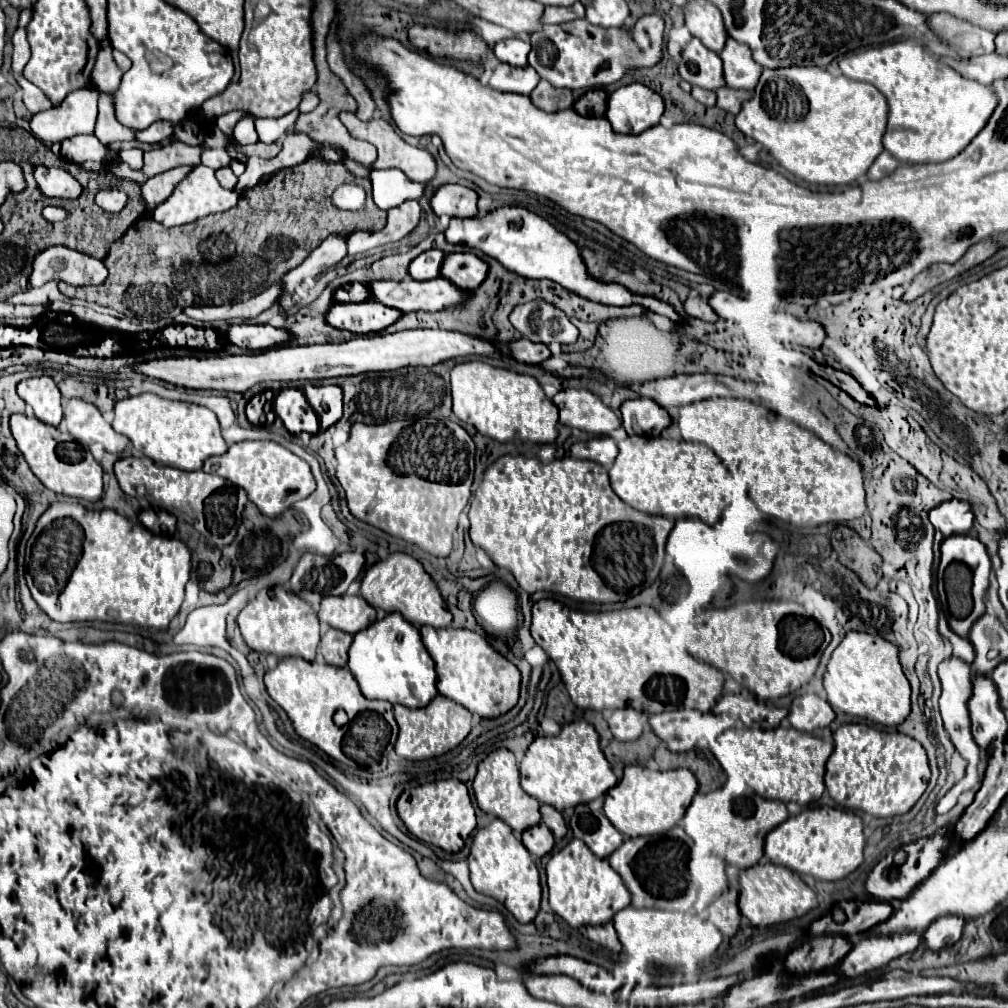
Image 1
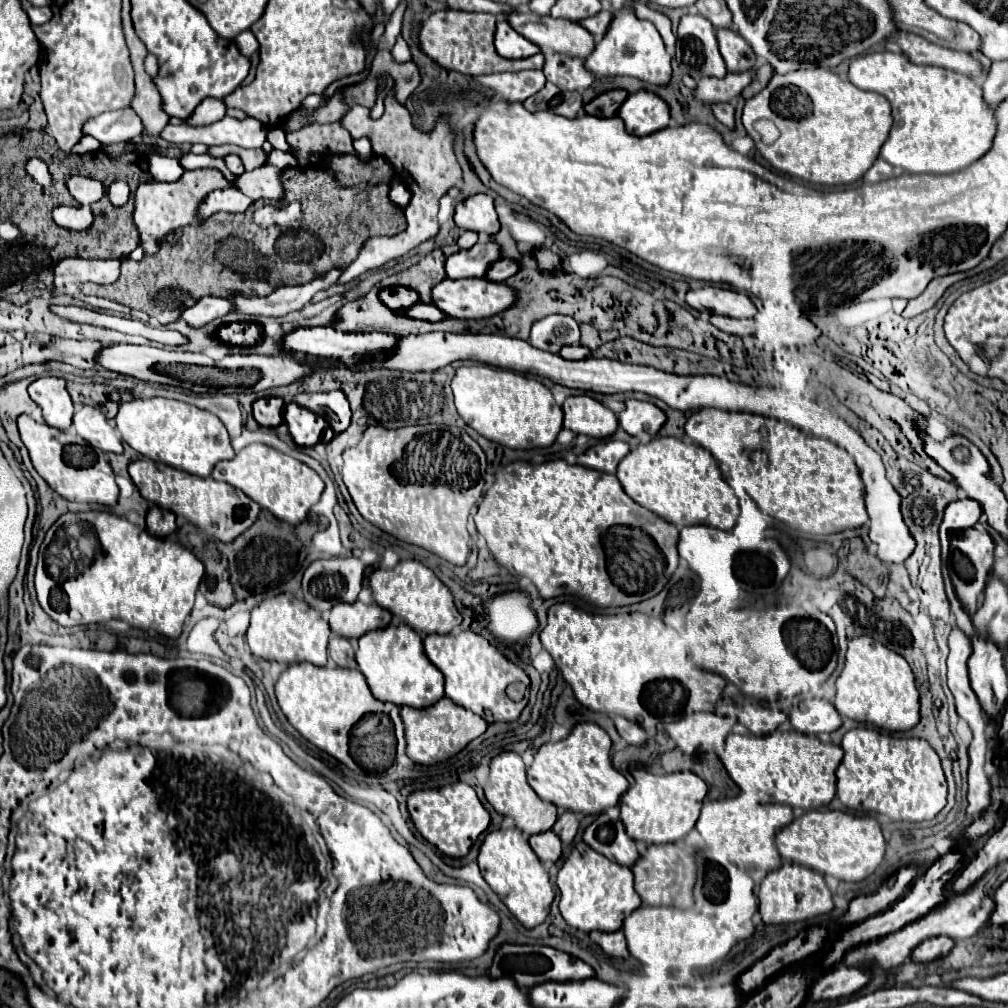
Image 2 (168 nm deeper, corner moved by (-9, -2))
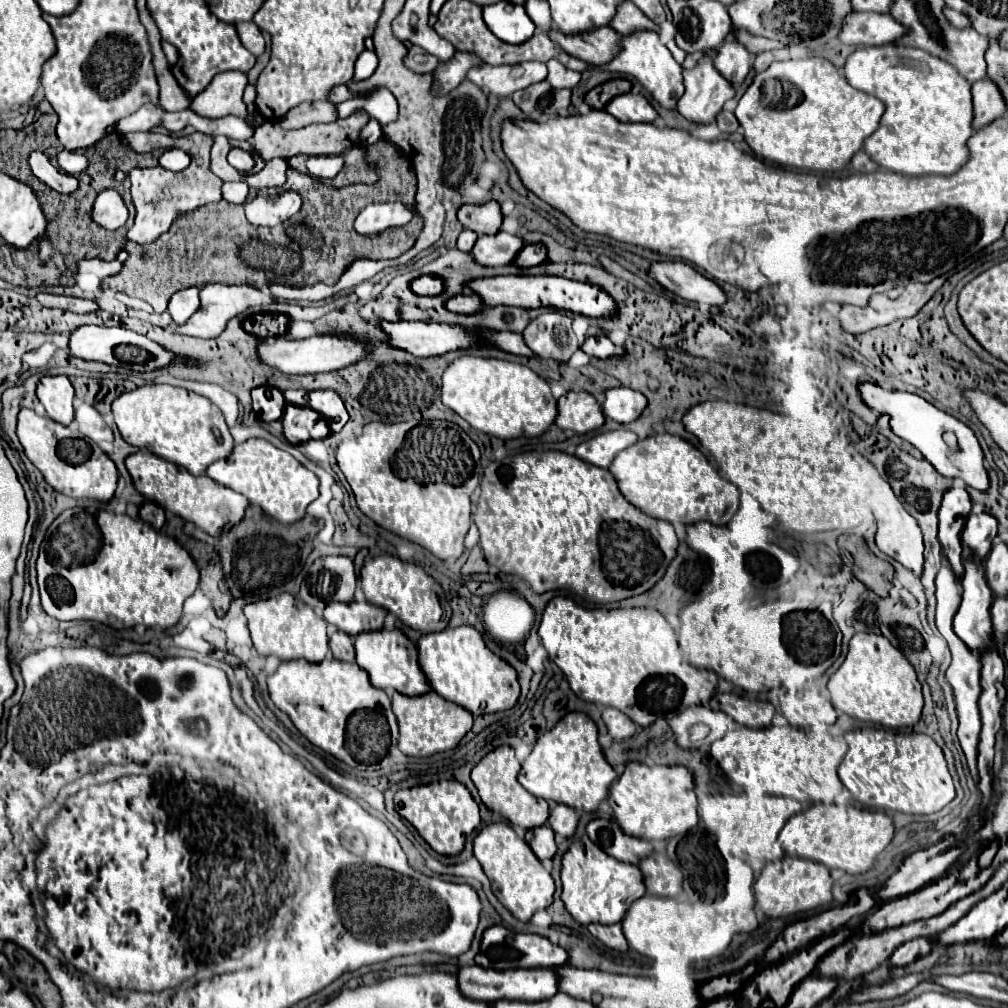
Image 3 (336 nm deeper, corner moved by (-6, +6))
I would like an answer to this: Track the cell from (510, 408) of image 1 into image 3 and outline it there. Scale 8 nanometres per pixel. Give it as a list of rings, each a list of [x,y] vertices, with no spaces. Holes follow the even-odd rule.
[[[462,356],[454,360],[442,376],[442,404],[454,410],[458,416],[462,416],[472,428],[496,436],[502,440],[508,438],[520,438],[522,434],[528,438],[542,436],[548,426],[556,418],[556,400],[550,392],[550,386],[544,378],[540,378],[536,372],[532,372],[524,364],[516,364],[508,360],[496,358],[481,358],[474,356]]]

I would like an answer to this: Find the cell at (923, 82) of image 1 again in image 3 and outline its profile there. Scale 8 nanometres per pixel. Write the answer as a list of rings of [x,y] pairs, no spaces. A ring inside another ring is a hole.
[[[868,46],[858,48],[852,52],[844,66],[844,76],[856,90],[862,90],[870,96],[884,102],[886,110],[882,116],[882,122],[878,130],[866,138],[864,152],[882,168],[906,174],[906,176],[950,176],[962,168],[962,164],[968,160],[966,142],[972,130],[972,94],[970,84],[966,78],[958,76],[958,70],[944,60],[922,52],[918,48],[902,48],[902,46]]]

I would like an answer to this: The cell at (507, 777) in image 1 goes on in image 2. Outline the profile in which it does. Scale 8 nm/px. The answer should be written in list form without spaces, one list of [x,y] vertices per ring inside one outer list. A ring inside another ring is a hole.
[[[503,752],[491,760],[491,774],[489,782],[483,786],[487,802],[503,816],[511,816],[515,820],[515,826],[525,834],[541,834],[553,828],[557,820],[557,808],[551,802],[543,802],[533,788],[527,784],[525,764],[519,754],[515,752]]]

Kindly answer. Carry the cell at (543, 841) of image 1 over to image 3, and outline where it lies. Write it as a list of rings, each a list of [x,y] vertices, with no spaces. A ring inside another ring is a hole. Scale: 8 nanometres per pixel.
[[[546,824],[528,830],[528,832],[526,832],[526,844],[532,848],[532,852],[534,852],[540,860],[554,858],[554,854],[556,854],[554,832],[550,832],[550,828],[548,828]]]

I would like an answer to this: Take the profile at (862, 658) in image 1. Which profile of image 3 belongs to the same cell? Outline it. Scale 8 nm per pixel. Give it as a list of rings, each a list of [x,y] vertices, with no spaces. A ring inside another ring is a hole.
[[[856,634],[850,640],[850,648],[848,648],[848,656],[846,656],[844,664],[830,676],[828,690],[832,694],[832,706],[842,710],[844,714],[856,718],[856,720],[876,722],[876,724],[882,724],[886,728],[908,728],[908,726],[918,724],[918,720],[920,720],[922,686],[916,678],[912,664],[884,636]]]

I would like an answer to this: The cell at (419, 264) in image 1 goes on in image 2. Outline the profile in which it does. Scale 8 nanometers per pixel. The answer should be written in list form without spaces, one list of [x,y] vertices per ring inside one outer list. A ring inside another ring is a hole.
[[[481,238],[471,250],[459,250],[445,260],[447,278],[483,278],[489,264],[501,258],[501,250],[497,244]]]

